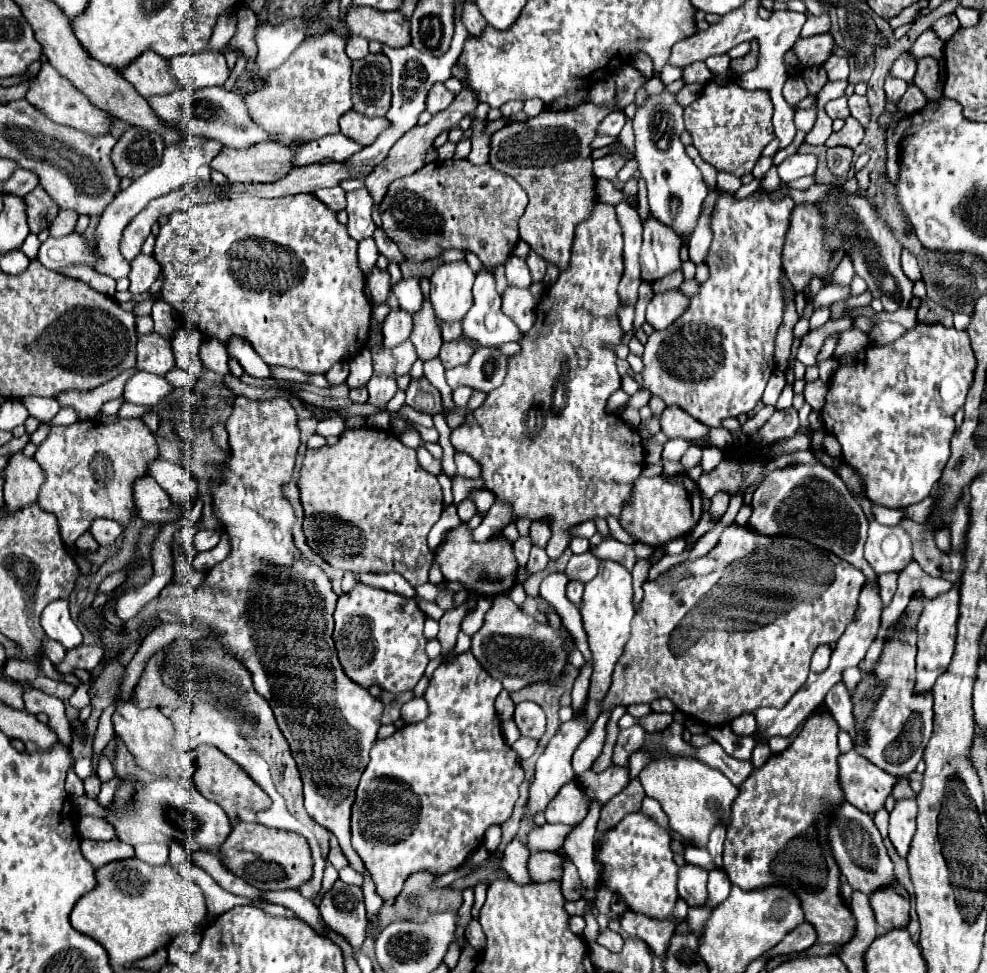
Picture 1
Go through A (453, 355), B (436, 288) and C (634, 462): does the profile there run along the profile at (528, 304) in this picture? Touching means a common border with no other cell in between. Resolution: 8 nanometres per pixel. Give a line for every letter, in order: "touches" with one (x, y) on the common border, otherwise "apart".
A: apart
B: apart
C: touches (535, 319)

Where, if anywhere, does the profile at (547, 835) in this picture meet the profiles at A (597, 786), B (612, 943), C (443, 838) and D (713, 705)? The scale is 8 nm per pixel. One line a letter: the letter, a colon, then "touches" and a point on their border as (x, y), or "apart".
A: apart
B: apart
C: apart
D: apart

